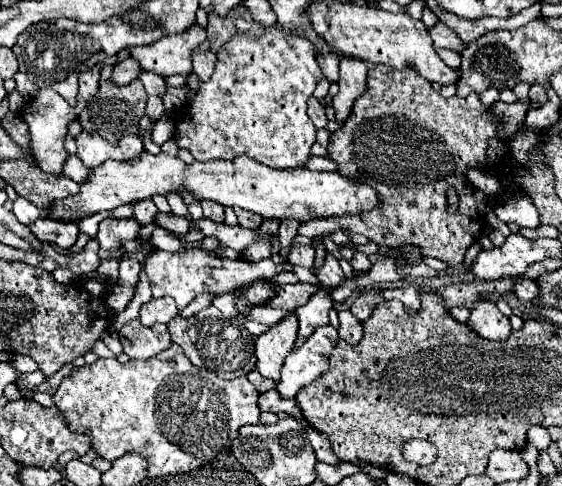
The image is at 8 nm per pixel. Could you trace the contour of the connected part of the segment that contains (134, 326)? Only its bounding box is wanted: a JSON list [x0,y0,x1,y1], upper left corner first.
[120,319,172,359]

